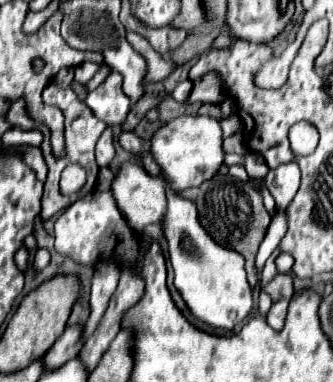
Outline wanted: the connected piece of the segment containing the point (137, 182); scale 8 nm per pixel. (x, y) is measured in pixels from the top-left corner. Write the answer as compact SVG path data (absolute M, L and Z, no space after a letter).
M125 162L113 182L111 182L111 194L117 202L117 208L121 210L121 214L125 216L125 220L129 220L129 228L135 232L141 232L147 224L155 224L161 222L161 216L165 214L165 182L151 178L143 172L141 166L133 164L133 162Z

